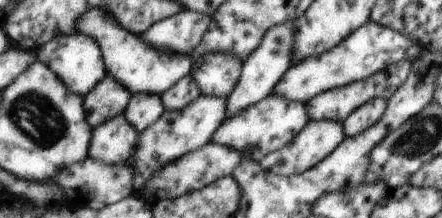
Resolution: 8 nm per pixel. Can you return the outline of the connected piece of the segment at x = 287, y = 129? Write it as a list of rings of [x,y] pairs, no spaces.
[[[270,93],[266,98],[244,108],[236,116],[225,118],[214,130],[208,143],[237,149],[238,152],[241,152],[242,157],[250,158],[257,163],[265,156],[287,145],[308,121],[309,115],[305,104],[290,102],[290,100],[286,100],[286,97]]]

